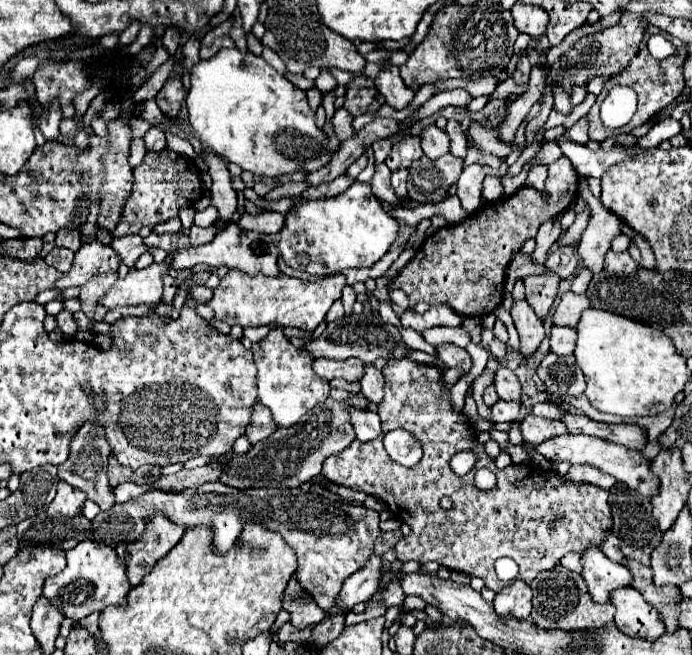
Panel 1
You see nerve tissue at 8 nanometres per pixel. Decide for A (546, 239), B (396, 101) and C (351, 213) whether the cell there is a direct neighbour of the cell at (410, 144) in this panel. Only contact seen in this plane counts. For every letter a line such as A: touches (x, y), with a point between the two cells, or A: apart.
A: apart
B: apart
C: apart

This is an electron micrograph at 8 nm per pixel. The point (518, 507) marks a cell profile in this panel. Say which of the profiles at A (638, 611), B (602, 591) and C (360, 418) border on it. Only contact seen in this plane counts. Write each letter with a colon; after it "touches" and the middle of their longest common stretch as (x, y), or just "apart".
A: apart
B: touches (588, 546)
C: touches (367, 440)

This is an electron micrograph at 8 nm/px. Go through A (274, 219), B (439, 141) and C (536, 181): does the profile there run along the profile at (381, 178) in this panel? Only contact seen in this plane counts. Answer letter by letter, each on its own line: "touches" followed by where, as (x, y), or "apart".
A: apart
B: apart
C: apart

